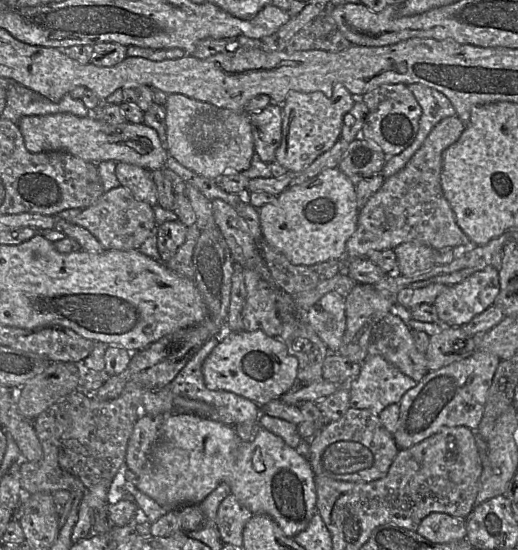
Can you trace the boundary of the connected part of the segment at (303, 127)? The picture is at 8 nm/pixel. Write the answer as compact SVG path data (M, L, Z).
M341 83L333 87L331 97L320 91L312 93L290 91L281 105L282 138L275 152L275 162L289 172L306 169L340 139L343 118L352 109L356 100L357 98Z

